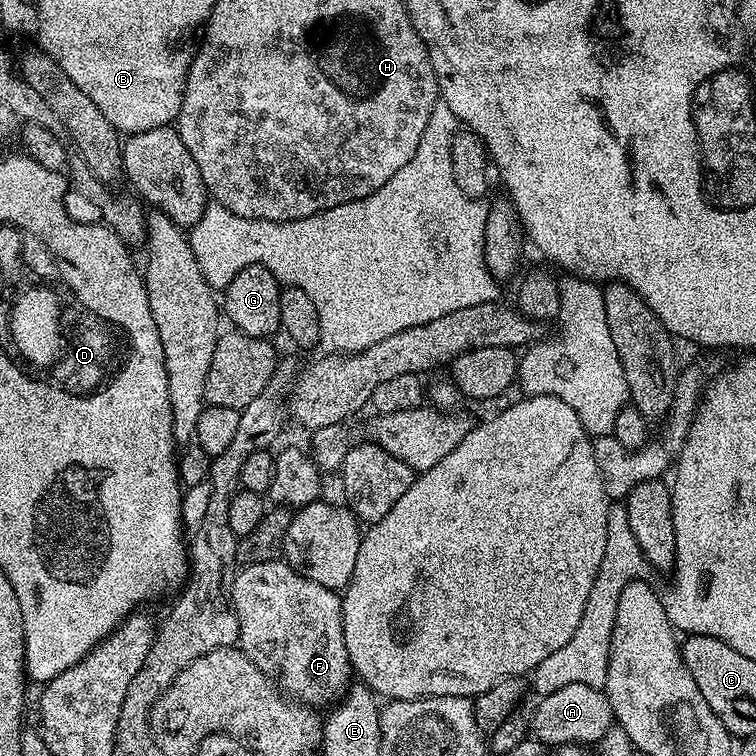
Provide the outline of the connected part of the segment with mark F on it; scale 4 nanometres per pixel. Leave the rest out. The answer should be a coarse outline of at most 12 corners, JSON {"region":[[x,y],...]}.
{"region":[[279,559],[232,577],[240,651],[291,699],[354,673],[339,591]]}

